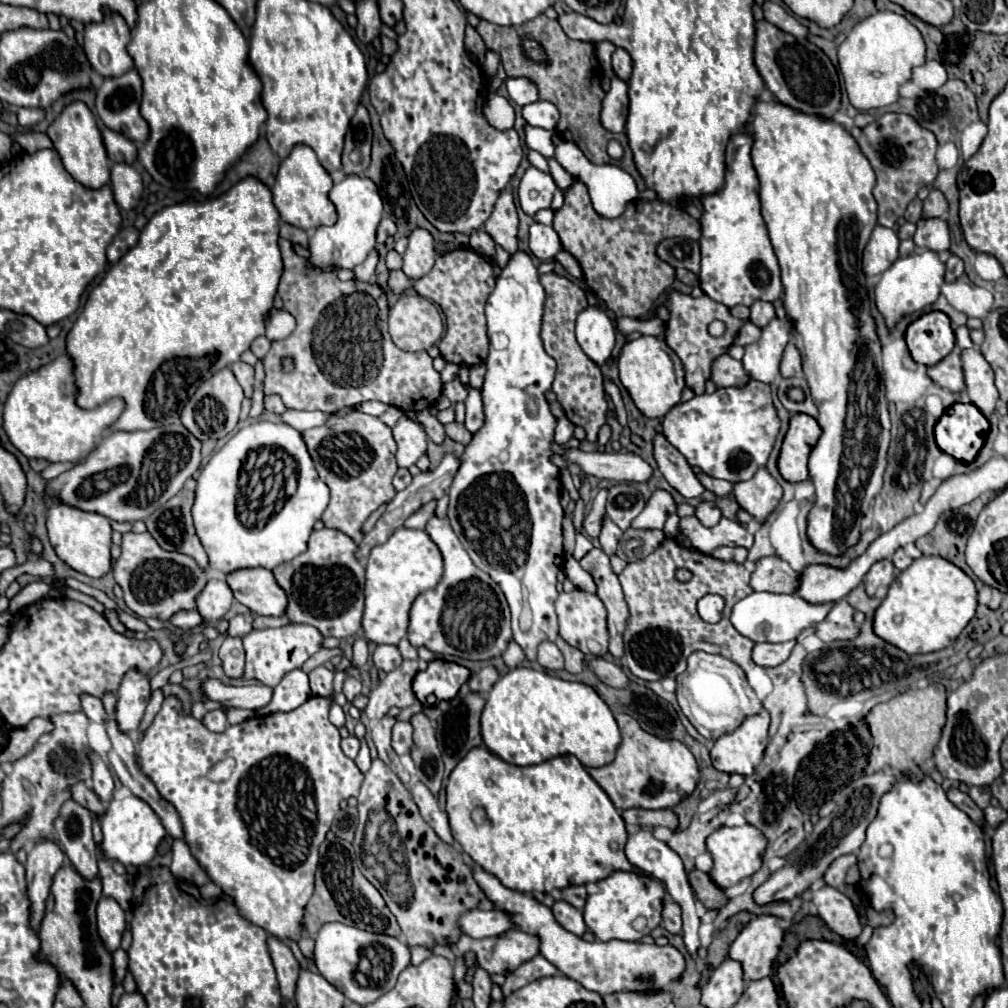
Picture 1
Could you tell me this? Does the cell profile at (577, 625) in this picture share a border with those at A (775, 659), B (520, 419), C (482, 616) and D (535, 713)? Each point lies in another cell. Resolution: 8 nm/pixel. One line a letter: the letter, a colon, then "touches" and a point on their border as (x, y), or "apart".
A: apart
B: touches (556, 613)
C: apart
D: apart

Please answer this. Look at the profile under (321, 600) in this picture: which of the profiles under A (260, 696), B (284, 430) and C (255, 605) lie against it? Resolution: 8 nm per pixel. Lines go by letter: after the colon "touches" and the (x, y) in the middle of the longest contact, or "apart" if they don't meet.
A: apart
B: touches (296, 555)
C: touches (281, 589)

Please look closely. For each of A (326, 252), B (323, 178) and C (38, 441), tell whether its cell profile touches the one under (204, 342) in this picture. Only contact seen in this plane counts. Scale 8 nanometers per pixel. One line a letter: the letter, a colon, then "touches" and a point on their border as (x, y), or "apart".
A: apart
B: touches (274, 205)
C: touches (98, 405)

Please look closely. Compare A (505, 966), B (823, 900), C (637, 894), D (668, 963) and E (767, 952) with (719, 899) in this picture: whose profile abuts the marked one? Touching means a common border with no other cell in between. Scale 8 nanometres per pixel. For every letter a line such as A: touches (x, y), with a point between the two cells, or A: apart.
A: apart
B: apart
C: apart
D: apart
E: apart

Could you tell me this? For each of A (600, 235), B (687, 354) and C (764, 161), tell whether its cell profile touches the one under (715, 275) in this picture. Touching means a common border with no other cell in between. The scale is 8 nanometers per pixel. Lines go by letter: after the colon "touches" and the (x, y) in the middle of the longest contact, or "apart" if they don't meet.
A: touches (701, 229)
B: touches (717, 301)
C: touches (762, 217)

